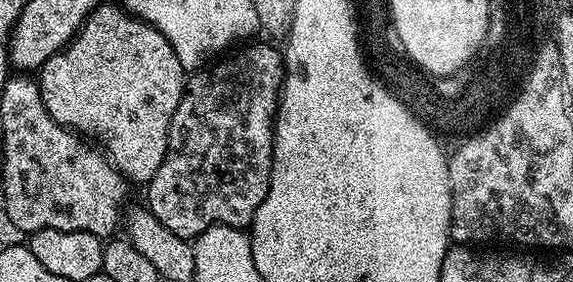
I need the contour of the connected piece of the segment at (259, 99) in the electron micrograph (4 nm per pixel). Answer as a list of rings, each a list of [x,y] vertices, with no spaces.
[[[255,42],[248,44],[253,44],[253,46],[238,51],[233,58],[221,57],[219,60],[205,65],[195,71],[184,83],[184,95],[170,124],[168,147],[166,148],[166,156],[162,160],[162,168],[158,168],[158,172],[146,186],[146,190],[148,190],[147,208],[174,236],[195,240],[200,237],[202,232],[206,232],[212,226],[251,227],[262,200],[266,200],[270,188],[270,176],[272,175],[272,141],[274,140],[274,128],[276,127],[276,110],[280,107],[280,89],[284,87],[284,55],[277,47],[275,50],[274,47],[267,46],[264,42]]]

